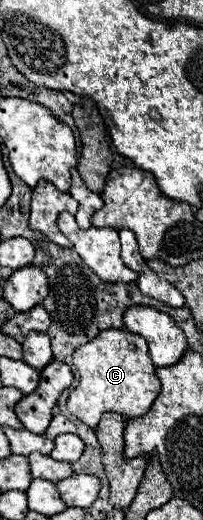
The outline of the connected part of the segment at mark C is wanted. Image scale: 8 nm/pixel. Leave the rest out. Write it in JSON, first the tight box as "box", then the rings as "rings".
{"box":[68,329,160,429],"rings":[[[108,329],[106,333],[100,333],[94,341],[78,347],[74,351],[74,367],[80,371],[80,383],[70,391],[68,397],[68,411],[80,419],[90,429],[96,429],[100,417],[108,411],[120,413],[124,419],[136,419],[150,411],[150,405],[160,395],[160,379],[156,375],[156,367],[150,359],[148,345],[142,337],[136,337],[134,333],[126,329]]]}

